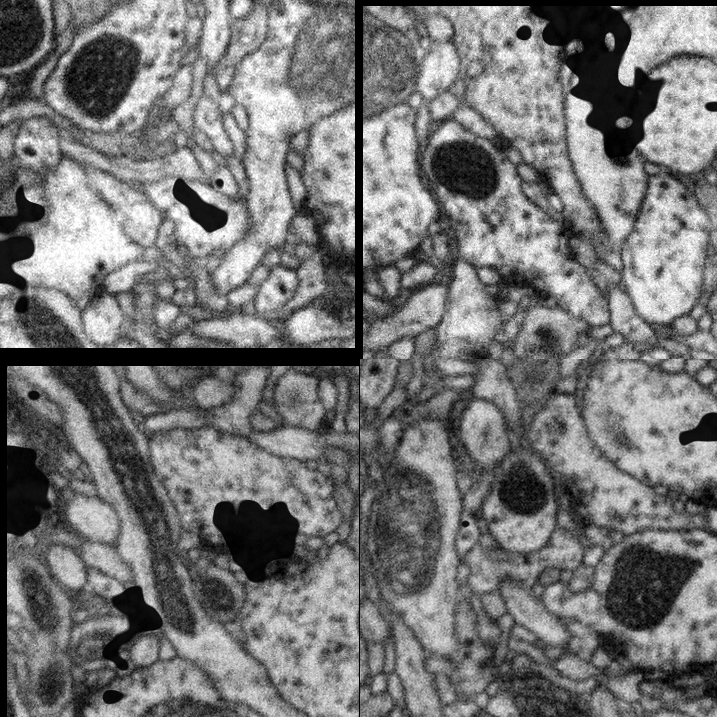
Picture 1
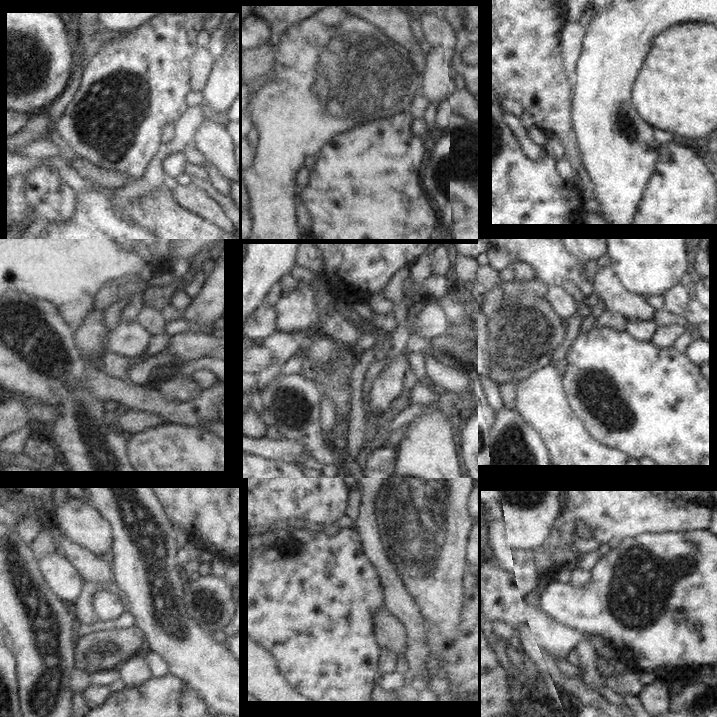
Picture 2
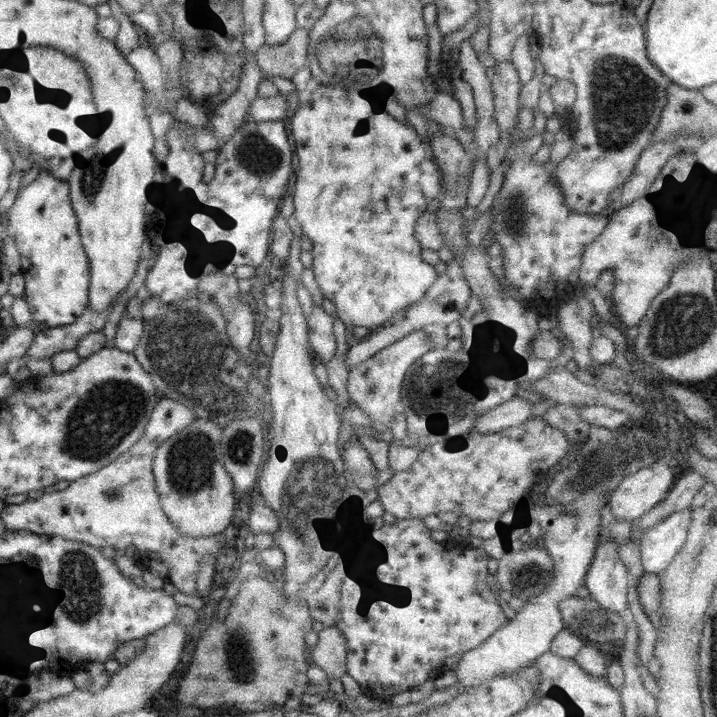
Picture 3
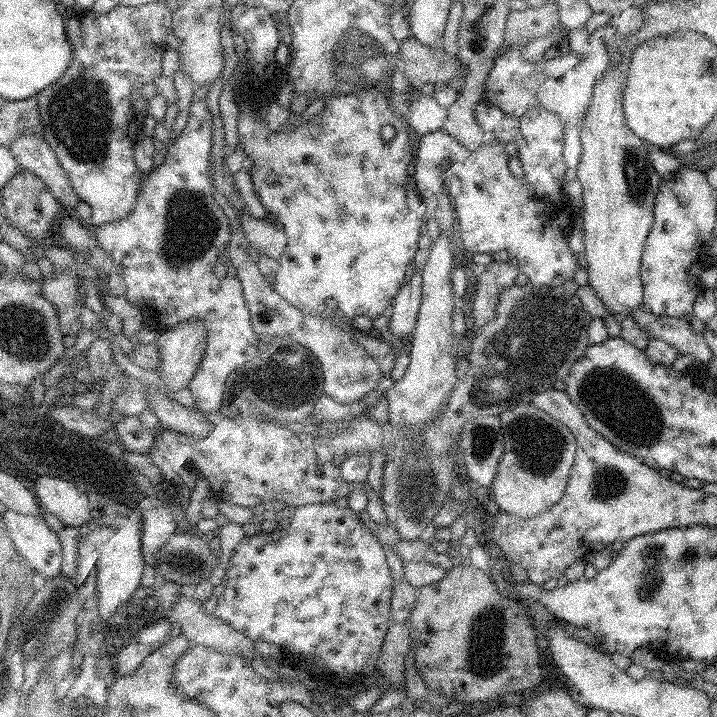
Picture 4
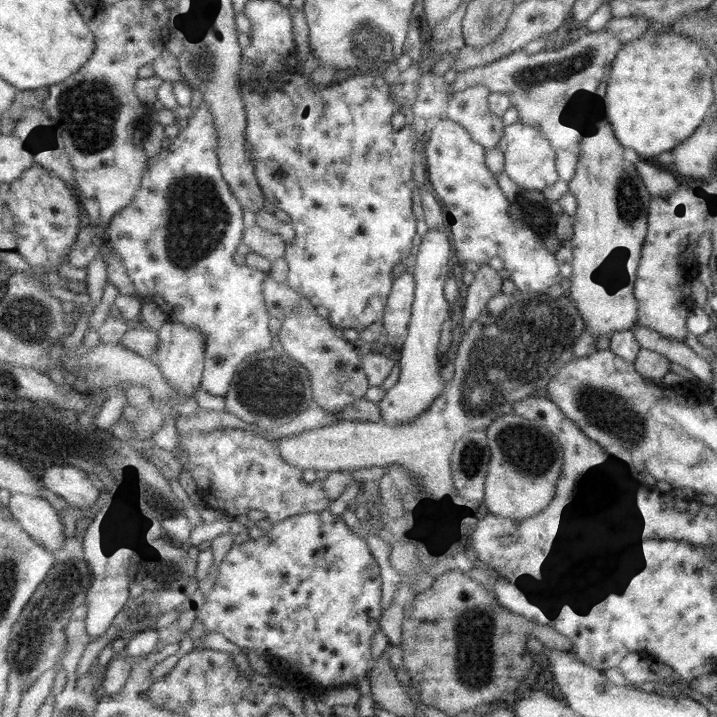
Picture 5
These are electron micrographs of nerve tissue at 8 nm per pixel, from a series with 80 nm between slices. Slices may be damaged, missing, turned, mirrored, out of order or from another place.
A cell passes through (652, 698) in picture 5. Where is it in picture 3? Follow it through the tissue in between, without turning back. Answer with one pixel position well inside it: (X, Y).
(130, 689)

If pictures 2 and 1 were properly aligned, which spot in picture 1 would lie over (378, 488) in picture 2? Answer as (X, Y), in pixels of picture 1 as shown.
(368, 492)

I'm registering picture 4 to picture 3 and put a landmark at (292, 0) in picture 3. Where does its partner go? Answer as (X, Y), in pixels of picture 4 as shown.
(414, 11)

